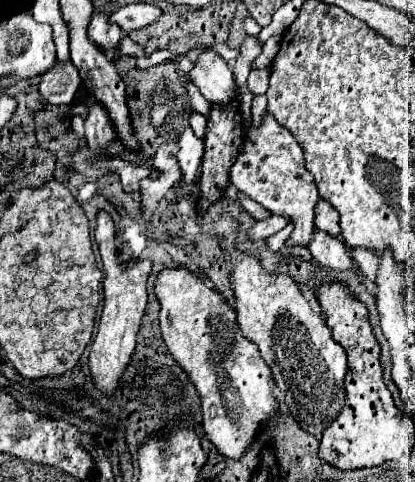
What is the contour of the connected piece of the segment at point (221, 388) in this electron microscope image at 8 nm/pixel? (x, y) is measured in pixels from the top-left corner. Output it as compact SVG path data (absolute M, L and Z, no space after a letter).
M185 266L161 268L155 280L155 294L161 302L163 340L201 396L207 438L219 454L239 458L253 442L255 432L279 406L269 366L259 356L257 346L241 334L235 310L217 290L207 286L203 270L191 272Z

